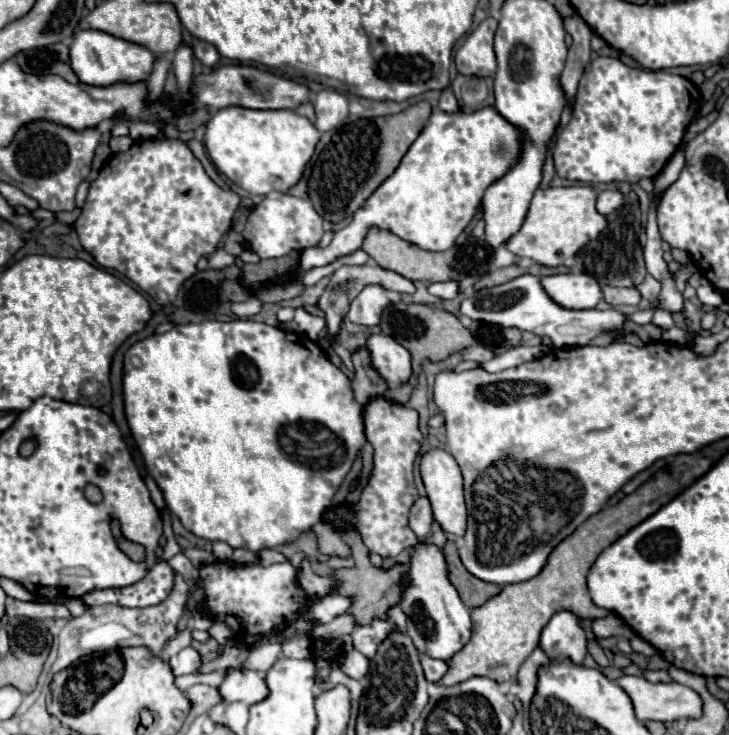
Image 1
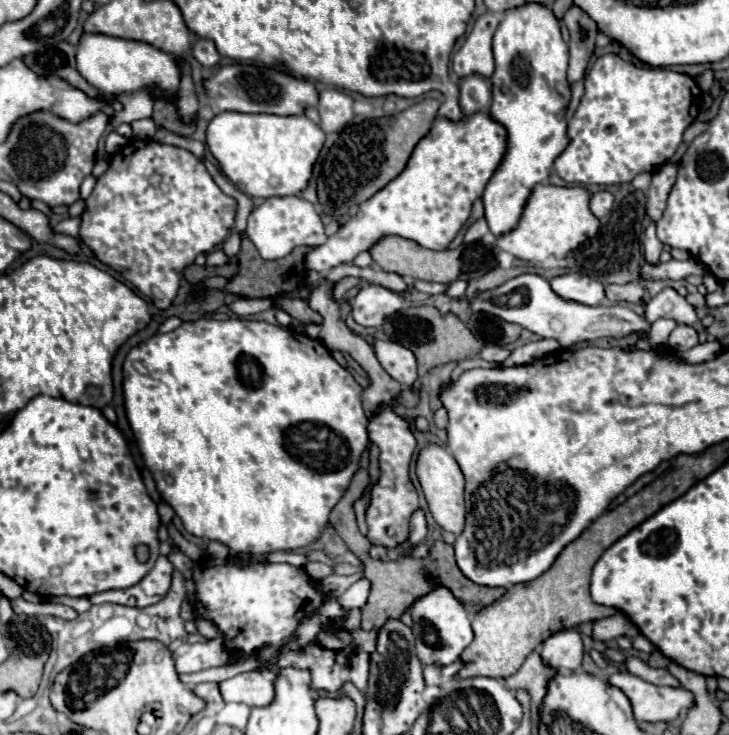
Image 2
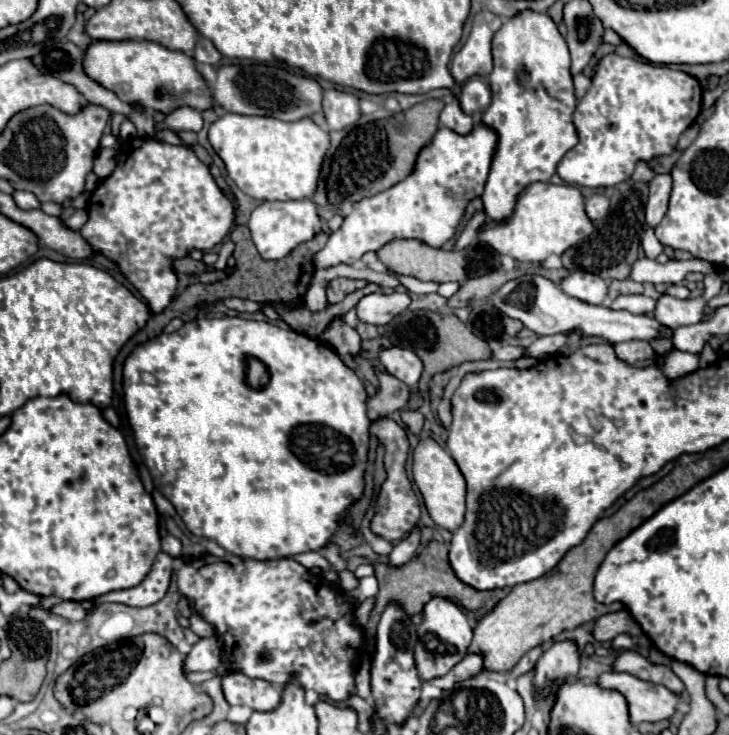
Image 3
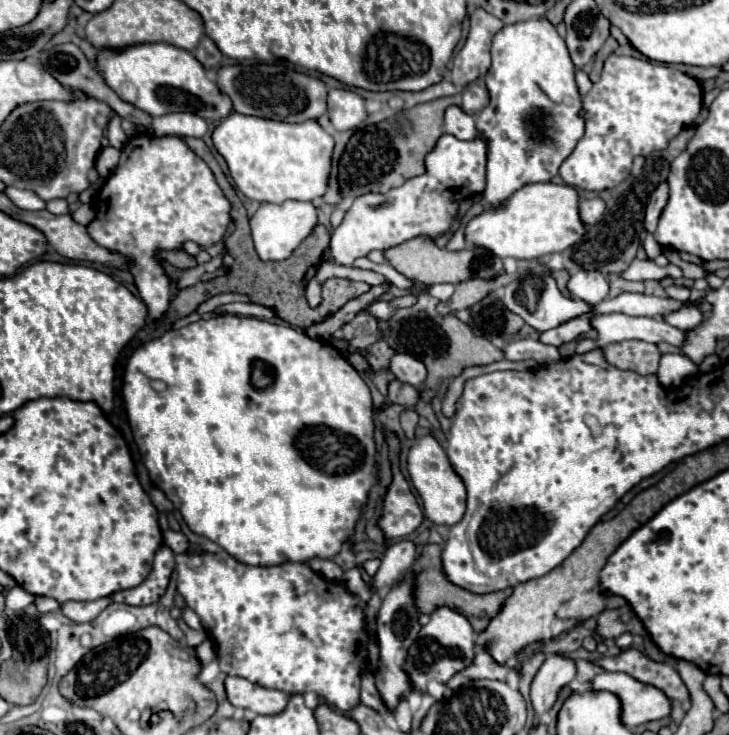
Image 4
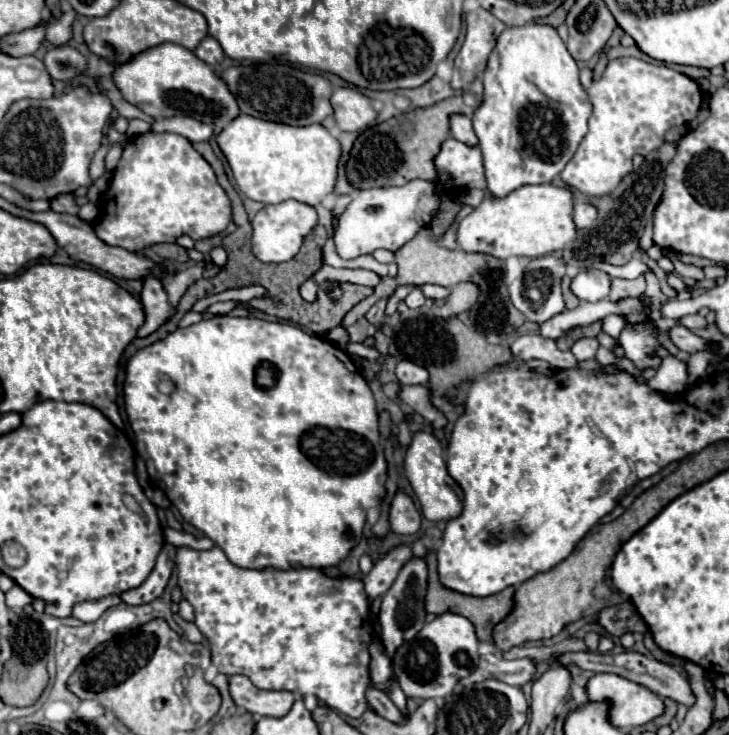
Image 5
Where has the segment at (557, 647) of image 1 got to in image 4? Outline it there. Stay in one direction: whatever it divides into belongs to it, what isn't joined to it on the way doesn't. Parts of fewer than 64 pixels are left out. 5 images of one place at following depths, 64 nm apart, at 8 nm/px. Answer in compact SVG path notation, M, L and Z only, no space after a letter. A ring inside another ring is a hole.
M562 654L546 656L538 674L534 676L532 690L530 690L534 710L542 714L548 708L552 708L560 688L570 680L574 680L574 676L576 676L576 664L572 658L566 658Z

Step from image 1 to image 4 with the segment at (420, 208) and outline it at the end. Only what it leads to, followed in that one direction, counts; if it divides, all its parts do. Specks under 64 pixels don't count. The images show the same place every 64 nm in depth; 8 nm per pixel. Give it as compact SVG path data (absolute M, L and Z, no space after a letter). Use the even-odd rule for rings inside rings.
M442 134L436 148L426 156L426 172L422 176L410 178L400 188L392 188L386 194L368 194L354 200L342 224L334 230L322 260L352 266L356 258L362 258L372 250L386 250L414 236L436 240L450 230L458 216L460 202L484 192L486 154L488 148L484 148L480 136L474 140L456 140L452 134Z

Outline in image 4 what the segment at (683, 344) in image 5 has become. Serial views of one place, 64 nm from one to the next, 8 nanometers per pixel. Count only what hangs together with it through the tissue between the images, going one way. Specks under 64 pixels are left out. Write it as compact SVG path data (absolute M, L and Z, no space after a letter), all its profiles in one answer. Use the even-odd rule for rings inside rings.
M592 314L590 328L600 334L602 346L622 340L644 340L644 342L668 342L680 346L684 332L654 318L634 318L628 314Z

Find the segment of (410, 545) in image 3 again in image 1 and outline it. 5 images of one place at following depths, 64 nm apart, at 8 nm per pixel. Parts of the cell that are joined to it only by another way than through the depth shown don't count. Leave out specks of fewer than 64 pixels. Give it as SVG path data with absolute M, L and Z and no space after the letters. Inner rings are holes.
M420 496L410 510L410 528L414 530L414 534L418 536L418 540L424 540L426 534L430 532L430 524L432 524L432 506L430 500L426 496Z

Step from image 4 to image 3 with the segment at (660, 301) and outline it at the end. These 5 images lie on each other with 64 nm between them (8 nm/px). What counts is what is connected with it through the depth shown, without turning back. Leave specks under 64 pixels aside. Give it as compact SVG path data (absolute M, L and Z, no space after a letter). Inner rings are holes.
M640 294L640 296L618 296L614 302L608 302L608 306L610 308L624 308L632 314L652 314L654 302L656 300Z

